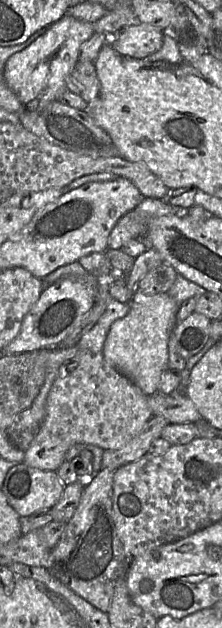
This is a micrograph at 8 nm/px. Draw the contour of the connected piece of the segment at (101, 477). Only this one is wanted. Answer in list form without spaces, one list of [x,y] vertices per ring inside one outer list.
[[[100,469],[84,481],[78,507],[49,556],[50,574],[91,605],[106,612],[116,582],[126,578],[130,559],[118,537],[113,518],[113,478],[115,471]]]

